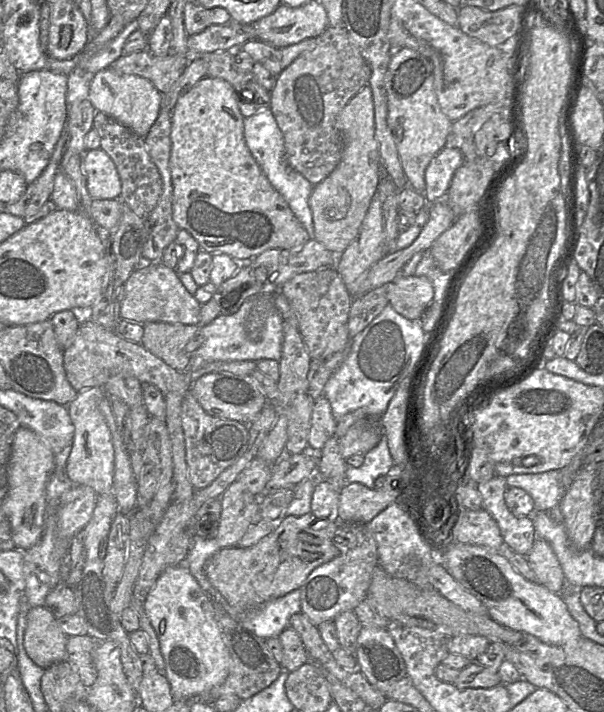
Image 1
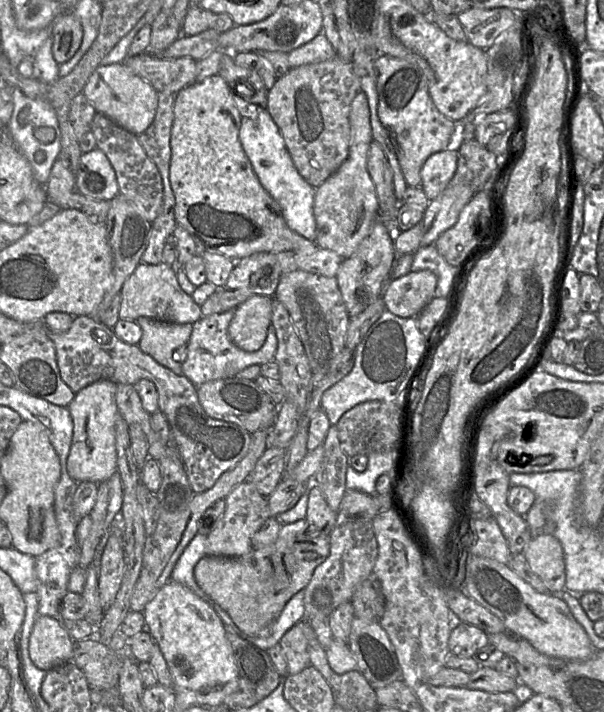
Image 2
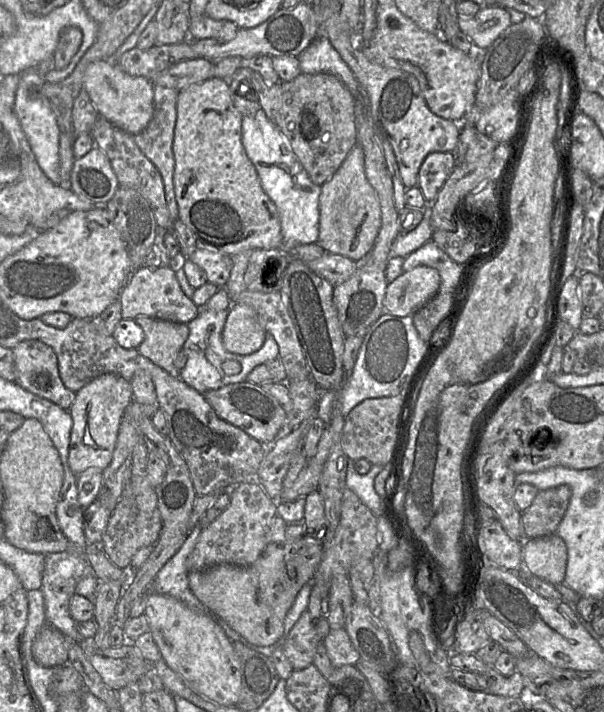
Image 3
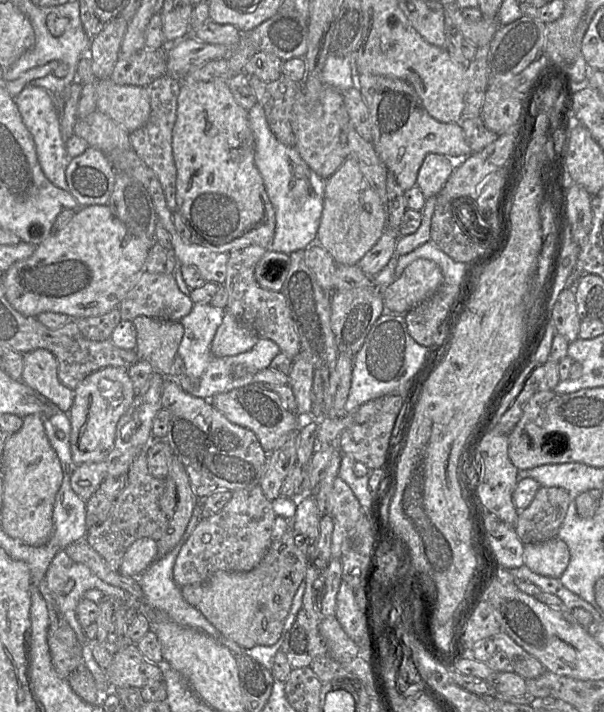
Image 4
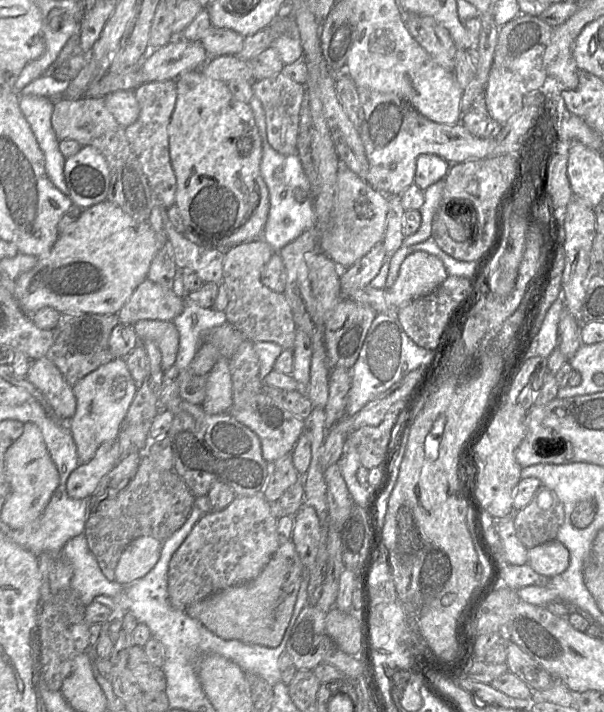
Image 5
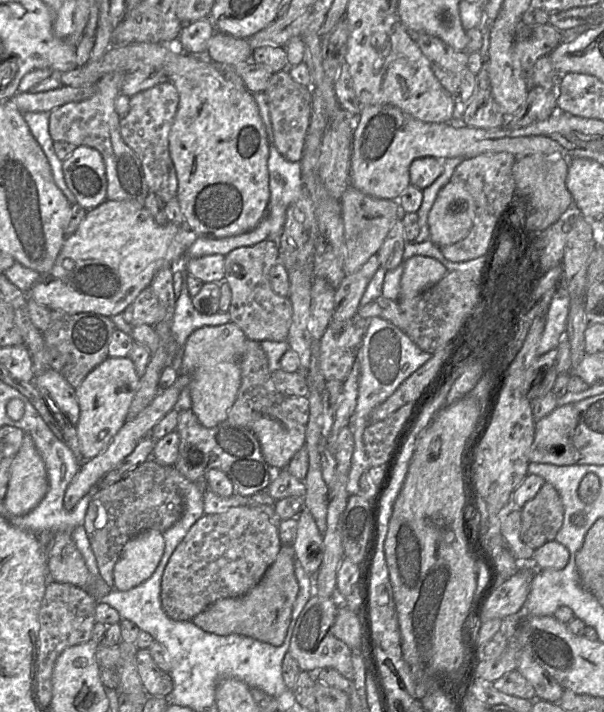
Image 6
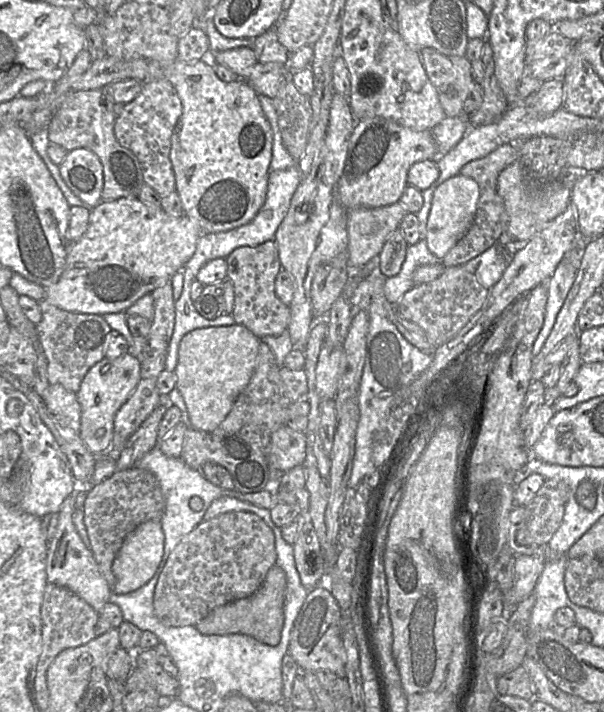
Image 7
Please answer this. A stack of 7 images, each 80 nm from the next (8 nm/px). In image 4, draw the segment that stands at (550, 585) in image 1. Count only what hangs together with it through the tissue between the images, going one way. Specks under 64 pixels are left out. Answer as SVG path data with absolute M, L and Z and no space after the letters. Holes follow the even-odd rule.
M558 537L524 545L524 565L536 574L559 579L569 561L569 548Z

